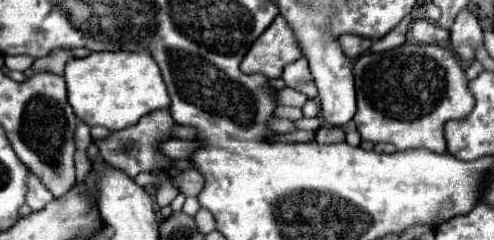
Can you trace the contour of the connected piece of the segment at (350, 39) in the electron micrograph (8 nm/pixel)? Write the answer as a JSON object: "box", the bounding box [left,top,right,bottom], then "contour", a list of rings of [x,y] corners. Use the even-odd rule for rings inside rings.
{"box":[340,34,372,60],"contour":[[[344,34],[340,36],[340,42],[342,42],[342,50],[354,60],[354,58],[360,58],[364,52],[368,52],[372,40],[368,38],[362,38],[362,36],[354,36],[354,34]]]}

